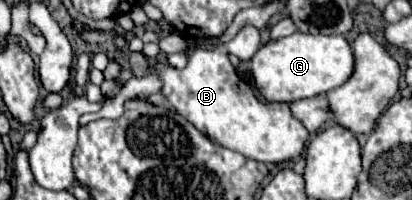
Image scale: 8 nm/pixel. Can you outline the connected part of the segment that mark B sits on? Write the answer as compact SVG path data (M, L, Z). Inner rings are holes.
M222 43L210 49L194 49L184 69L154 61L152 71L162 81L160 93L168 99L168 103L196 125L196 129L206 133L210 141L262 163L282 163L304 151L310 135L306 127L290 115L286 103L264 105L256 99L252 87L236 75L228 59L228 45Z

